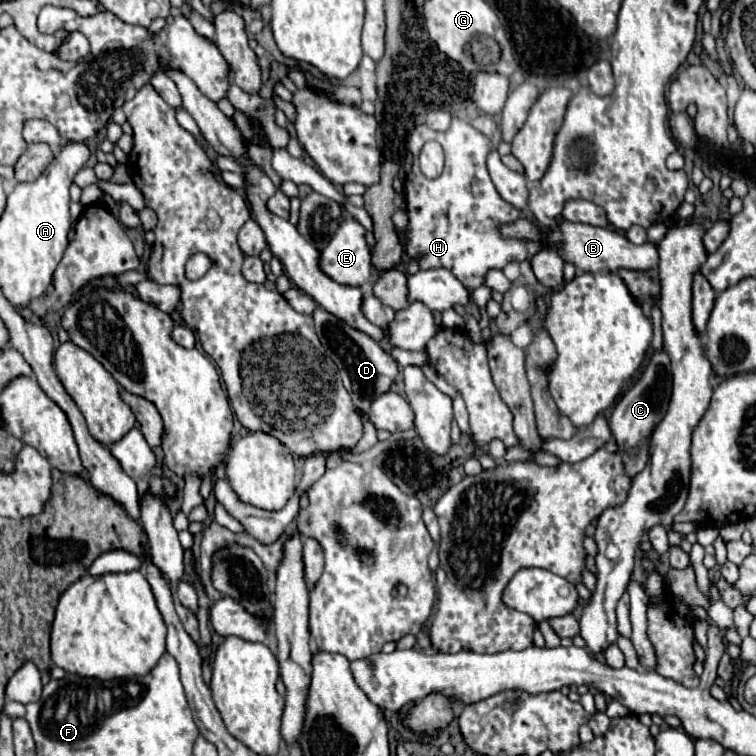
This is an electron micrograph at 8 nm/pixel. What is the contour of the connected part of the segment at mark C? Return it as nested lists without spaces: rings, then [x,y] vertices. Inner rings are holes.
[[[665,350],[653,352],[649,364],[641,372],[641,378],[629,388],[621,400],[615,404],[613,414],[609,418],[611,432],[617,440],[617,446],[623,454],[623,464],[629,476],[635,476],[645,468],[647,458],[649,458],[649,436],[653,434],[653,428],[661,422],[661,416],[665,416],[667,406],[669,406],[669,396],[671,396],[671,366],[669,366],[669,356]]]

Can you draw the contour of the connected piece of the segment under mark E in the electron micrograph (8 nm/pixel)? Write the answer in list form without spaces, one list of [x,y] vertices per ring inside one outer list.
[[[343,220],[327,248],[321,252],[319,268],[345,286],[363,286],[371,272],[371,248],[365,242],[365,228],[357,220]]]

